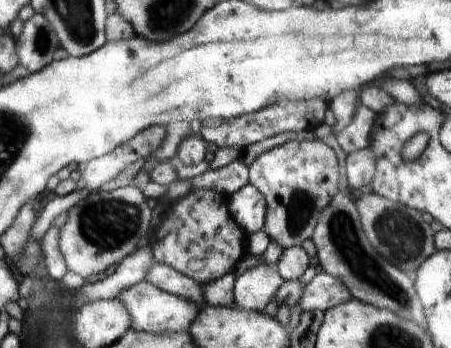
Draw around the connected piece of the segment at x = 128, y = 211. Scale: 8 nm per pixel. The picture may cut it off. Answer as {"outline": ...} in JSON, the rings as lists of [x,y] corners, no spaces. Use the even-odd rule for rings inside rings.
{"outline":[[[135,185],[117,187],[109,193],[89,193],[85,201],[79,201],[71,209],[67,223],[59,233],[59,249],[65,257],[67,269],[87,279],[103,273],[113,263],[121,263],[121,259],[129,257],[135,247],[149,241],[149,219],[151,209],[145,205],[145,197]]]}

